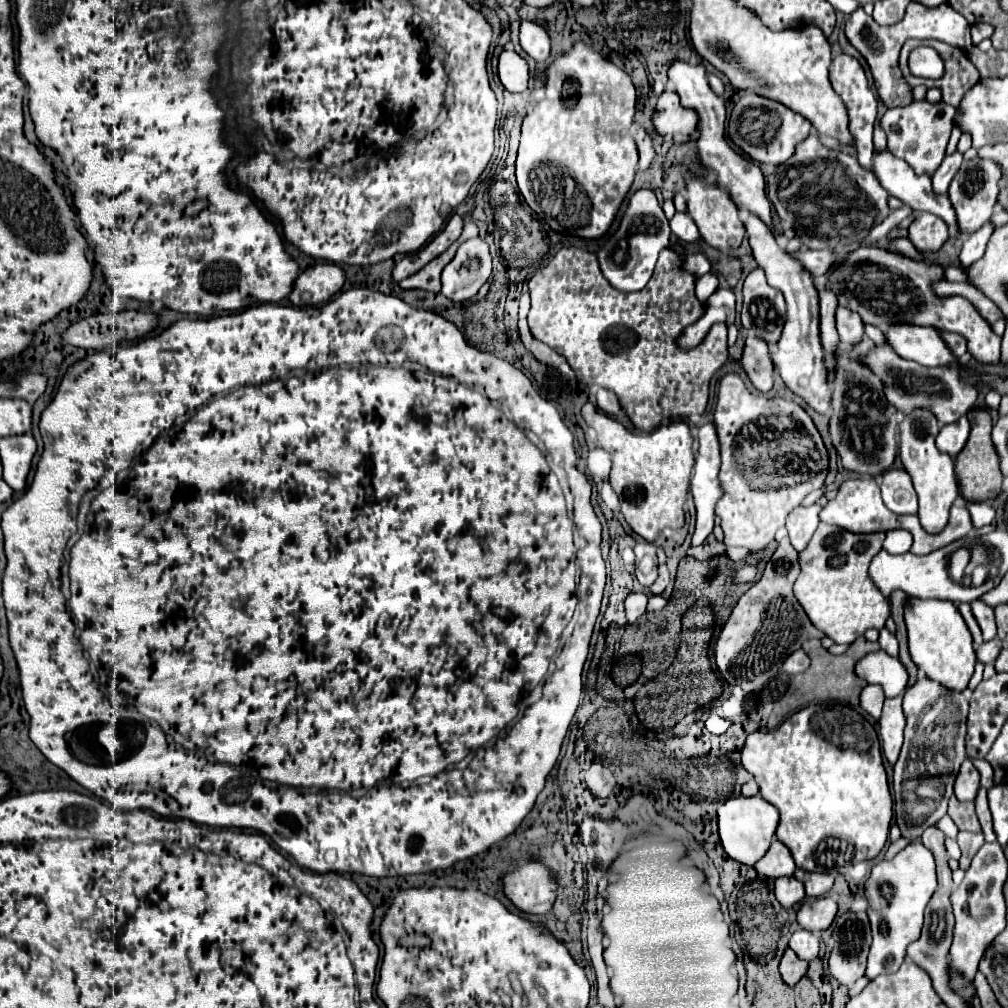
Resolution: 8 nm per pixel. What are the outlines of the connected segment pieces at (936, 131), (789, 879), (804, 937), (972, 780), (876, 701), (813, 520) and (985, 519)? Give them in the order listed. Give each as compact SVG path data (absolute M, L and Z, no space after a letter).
M928 100L912 102L902 108L888 108L882 116L880 124L888 136L888 148L892 148L894 156L904 158L918 175L932 175L940 162L944 160L946 144L952 132L952 120L954 120L954 106L948 106L944 102L930 104Z
M782 876L776 880L776 898L778 902L784 906L784 908L790 908L790 906L796 906L800 904L806 894L804 894L804 884L800 880L796 880L794 876Z
M796 930L790 938L790 948L802 958L802 960L814 960L818 956L818 946L820 940L816 934L808 932L808 930Z
M966 758L960 766L960 772L958 772L956 782L954 782L954 794L958 800L974 800L978 788L980 788L978 770L974 768L972 760Z
M868 684L868 686L862 690L860 706L862 706L870 716L878 718L880 712L882 712L882 704L884 704L884 692L882 692L882 688Z
M812 504L812 506L800 506L800 508L794 508L788 518L786 518L786 528L788 528L788 536L790 536L790 542L796 550L802 550L808 542L810 542L810 536L816 532L818 528L818 512L820 512L820 506L818 504Z
M968 502L968 510L970 510L970 518L972 518L974 528L982 528L994 520L994 508L990 508L984 502L980 502L980 504Z

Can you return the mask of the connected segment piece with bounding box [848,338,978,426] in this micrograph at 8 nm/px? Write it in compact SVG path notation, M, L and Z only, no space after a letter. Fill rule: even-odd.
M864 338L858 346L850 346L848 350L856 356L862 356L862 360L866 360L866 364L870 364L870 368L874 368L882 380L886 380L886 398L900 412L910 412L910 408L930 408L930 412L934 412L934 416L938 416L938 422L944 426L968 414L976 404L978 390L962 384L958 380L956 368L924 368L900 358L888 344L876 346L868 338Z

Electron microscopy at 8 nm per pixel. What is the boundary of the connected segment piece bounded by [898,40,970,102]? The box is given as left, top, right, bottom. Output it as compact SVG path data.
M908 40L900 52L900 68L902 68L902 76L904 80L908 82L910 88L916 88L916 86L922 86L926 84L924 78L912 78L912 74L908 72L908 54L918 48L918 46L932 46L934 50L940 52L944 64L946 64L946 84L954 84L954 88L950 88L950 92L958 92L958 96L950 96L950 100L958 100L962 98L962 94L966 92L966 88L970 88L970 84L966 82L966 58L968 54L962 50L962 52L954 52L954 46L946 44L946 42L940 42L940 40Z

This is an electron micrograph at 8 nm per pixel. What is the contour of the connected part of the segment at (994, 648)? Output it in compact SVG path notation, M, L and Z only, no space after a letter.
M994 638L994 640L990 640L990 642L984 642L984 644L976 650L976 658L978 658L978 662L982 662L982 664L994 664L994 660L996 660L998 654L1000 654L1000 650L1002 650L1002 642L1000 642L998 638Z

